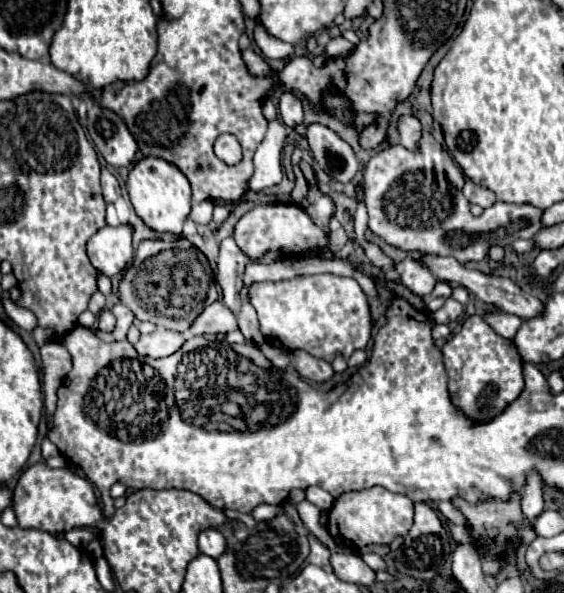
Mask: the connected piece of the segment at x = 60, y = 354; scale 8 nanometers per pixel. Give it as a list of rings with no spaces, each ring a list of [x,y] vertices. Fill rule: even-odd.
[[[46,343],[42,349],[42,365],[44,365],[44,395],[46,395],[46,415],[50,417],[56,407],[56,389],[58,383],[66,377],[72,367],[70,353],[62,343]]]

